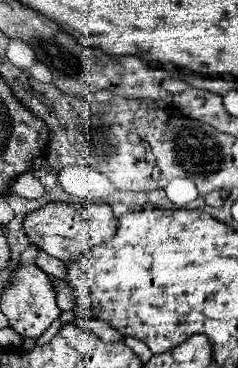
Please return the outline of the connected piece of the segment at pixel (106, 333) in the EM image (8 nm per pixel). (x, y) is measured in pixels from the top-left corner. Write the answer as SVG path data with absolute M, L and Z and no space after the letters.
M76 318L73 323L79 326L79 328L93 331L94 334L97 334L106 343L115 343L124 338L118 330L97 319L81 320L81 318Z

